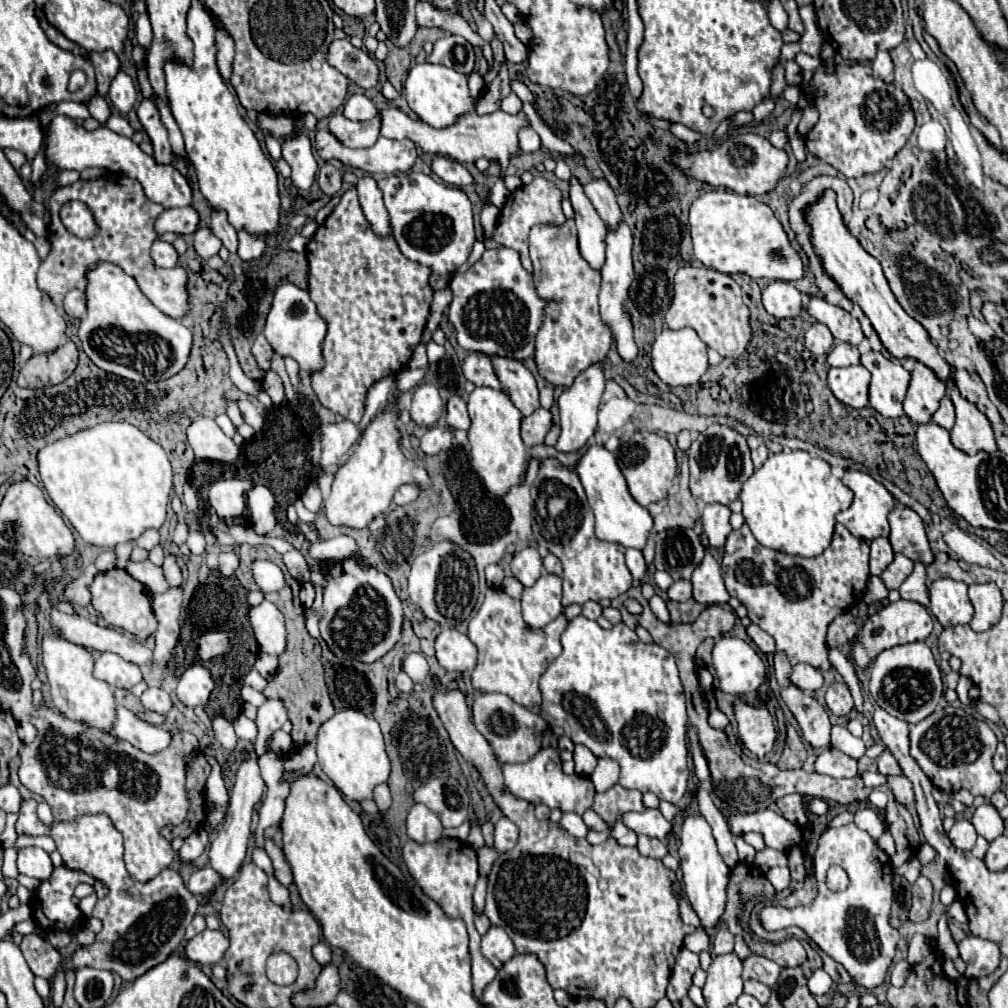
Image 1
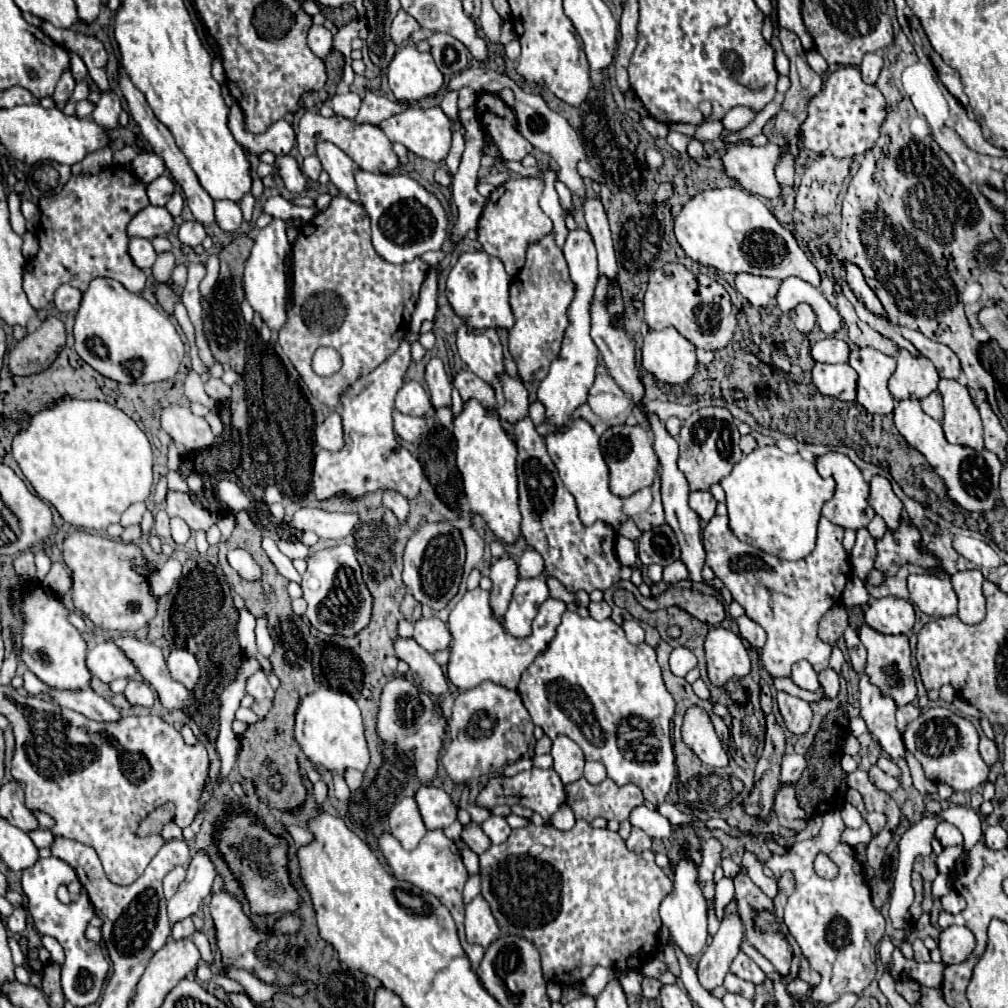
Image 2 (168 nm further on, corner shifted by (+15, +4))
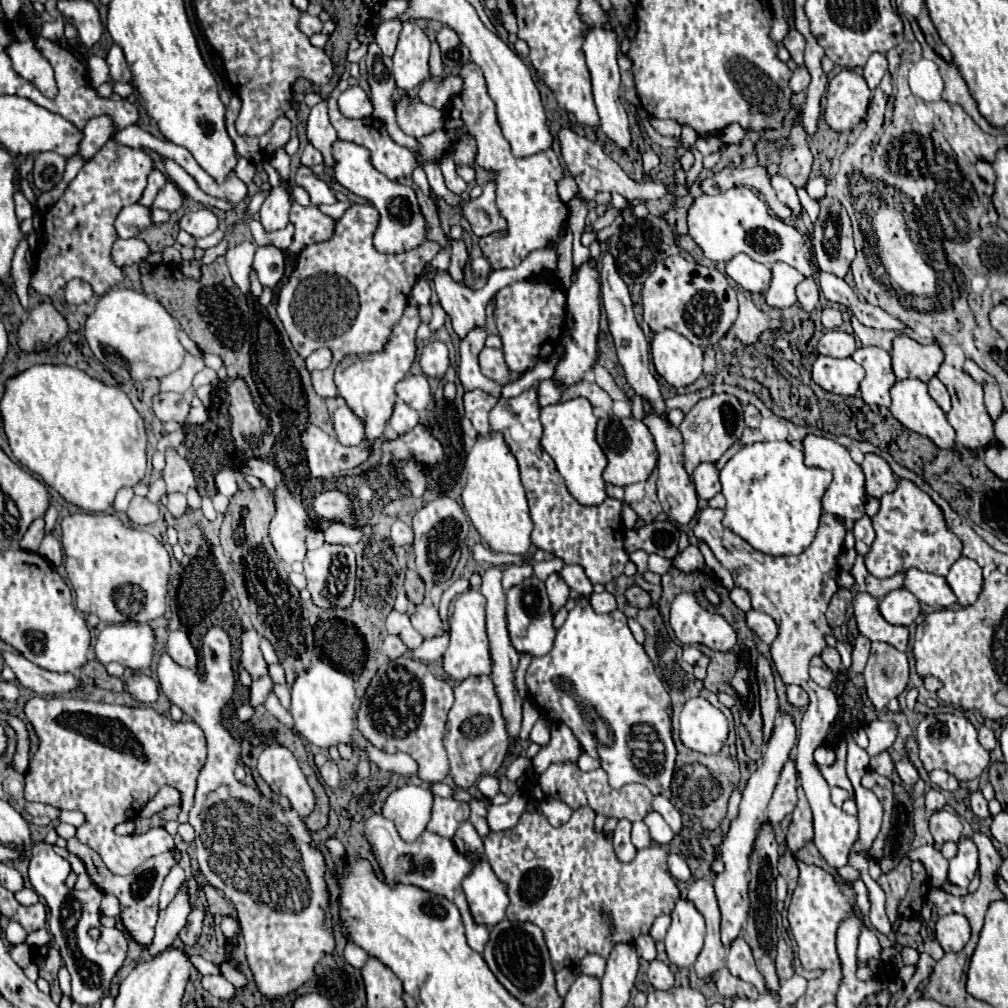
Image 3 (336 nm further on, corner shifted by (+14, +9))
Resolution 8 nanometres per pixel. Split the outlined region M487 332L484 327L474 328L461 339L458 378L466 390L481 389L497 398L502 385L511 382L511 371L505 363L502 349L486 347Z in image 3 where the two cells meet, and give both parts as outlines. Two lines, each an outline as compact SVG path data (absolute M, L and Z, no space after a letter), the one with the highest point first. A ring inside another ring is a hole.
M480 327L474 328L465 339L461 339L460 347L456 350L456 353L459 352L459 370L456 369L456 373L465 391L481 389L499 398L502 384L483 375L479 366L479 354L486 347L487 336L484 327Z
M484 347L479 354L481 373L494 382L502 385L511 382L511 371L505 363L502 349Z

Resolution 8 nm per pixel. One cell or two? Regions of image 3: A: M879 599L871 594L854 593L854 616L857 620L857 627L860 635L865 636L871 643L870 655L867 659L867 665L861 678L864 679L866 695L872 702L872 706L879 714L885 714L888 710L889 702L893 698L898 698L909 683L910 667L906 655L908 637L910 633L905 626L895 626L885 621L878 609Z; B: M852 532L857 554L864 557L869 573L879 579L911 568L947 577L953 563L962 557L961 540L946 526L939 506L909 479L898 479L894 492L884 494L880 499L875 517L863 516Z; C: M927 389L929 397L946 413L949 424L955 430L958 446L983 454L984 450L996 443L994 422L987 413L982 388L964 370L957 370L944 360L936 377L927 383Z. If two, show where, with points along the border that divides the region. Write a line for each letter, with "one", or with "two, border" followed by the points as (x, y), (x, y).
A: two, border (872, 642), (885, 642), (898, 650), (905, 651)
B: two, border (872, 519), (871, 524), (875, 534), (874, 540), (864, 556)
C: two, border (936, 376), (944, 386), (950, 399), (951, 406), (948, 409), (948, 413)

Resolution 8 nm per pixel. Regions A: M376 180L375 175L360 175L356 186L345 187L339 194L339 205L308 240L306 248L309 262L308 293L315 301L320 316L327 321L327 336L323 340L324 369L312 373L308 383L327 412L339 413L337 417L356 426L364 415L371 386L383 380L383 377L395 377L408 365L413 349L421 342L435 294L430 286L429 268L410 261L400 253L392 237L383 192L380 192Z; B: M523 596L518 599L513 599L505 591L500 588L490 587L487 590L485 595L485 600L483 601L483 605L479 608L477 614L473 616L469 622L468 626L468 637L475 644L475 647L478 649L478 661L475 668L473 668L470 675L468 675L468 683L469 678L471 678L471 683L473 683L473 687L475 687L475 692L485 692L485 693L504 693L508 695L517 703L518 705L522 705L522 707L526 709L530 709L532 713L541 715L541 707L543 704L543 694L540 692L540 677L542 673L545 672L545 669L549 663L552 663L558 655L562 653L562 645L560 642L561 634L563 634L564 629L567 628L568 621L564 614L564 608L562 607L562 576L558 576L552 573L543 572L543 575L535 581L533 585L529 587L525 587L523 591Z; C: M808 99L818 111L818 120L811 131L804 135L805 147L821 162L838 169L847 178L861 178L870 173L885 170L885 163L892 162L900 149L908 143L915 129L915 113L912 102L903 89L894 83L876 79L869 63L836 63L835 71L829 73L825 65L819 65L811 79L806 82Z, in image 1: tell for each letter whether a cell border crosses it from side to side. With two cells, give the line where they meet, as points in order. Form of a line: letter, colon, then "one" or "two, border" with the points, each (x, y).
A: two, border (356, 186), (355, 191), (358, 194), (360, 208), (371, 230), (381, 236), (391, 236)
B: two, border (520, 600), (522, 618), (530, 626), (536, 628), (542, 627), (559, 614), (563, 614)
C: one

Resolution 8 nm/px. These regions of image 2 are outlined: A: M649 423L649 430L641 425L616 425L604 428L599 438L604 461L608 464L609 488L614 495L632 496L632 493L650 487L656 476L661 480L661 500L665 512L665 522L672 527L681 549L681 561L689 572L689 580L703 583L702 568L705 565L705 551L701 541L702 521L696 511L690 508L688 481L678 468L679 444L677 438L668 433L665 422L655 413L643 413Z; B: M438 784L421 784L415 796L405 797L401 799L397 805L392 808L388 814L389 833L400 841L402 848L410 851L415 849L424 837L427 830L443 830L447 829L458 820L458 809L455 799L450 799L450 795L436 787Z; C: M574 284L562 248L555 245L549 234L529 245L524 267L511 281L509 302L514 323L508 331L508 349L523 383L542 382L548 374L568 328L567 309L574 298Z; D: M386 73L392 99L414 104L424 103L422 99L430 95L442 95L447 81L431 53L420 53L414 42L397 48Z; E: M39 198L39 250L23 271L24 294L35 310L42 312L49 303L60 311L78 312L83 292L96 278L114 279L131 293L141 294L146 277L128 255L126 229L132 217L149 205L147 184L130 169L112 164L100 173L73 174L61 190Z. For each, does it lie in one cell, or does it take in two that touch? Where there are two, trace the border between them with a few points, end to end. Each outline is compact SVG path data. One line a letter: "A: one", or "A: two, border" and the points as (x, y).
A: two, border (649, 430), (652, 436), (653, 450), (658, 460), (658, 474)
B: two, border (415, 796), (415, 802), (421, 819), (427, 829)
C: one
D: one
E: two, border (83, 291), (71, 284), (62, 284), (53, 294), (52, 304)

